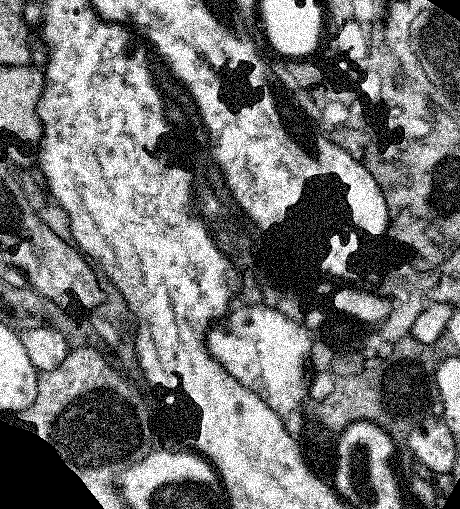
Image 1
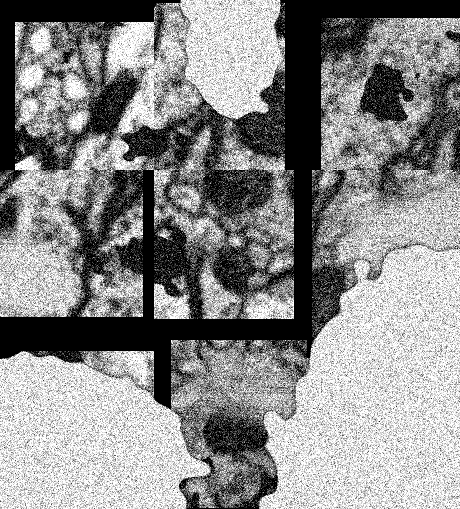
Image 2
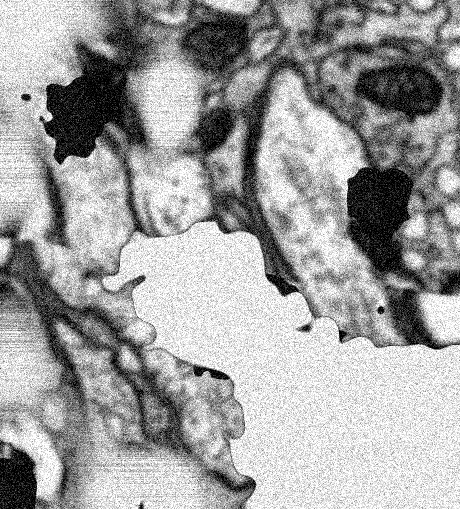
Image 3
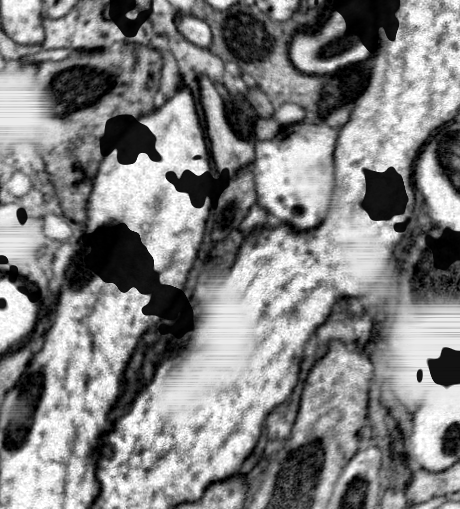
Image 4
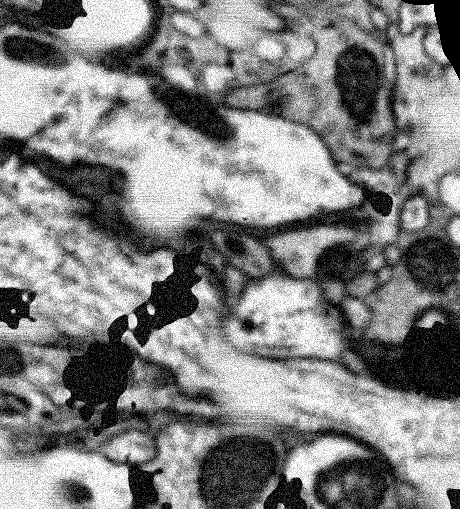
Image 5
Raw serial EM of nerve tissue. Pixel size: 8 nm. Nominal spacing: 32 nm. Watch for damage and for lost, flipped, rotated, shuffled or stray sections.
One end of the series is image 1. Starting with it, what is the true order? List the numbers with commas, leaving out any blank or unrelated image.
1, 4, 5, 2, 3

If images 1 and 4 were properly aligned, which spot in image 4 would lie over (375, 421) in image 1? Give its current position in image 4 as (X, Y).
(286, 54)

